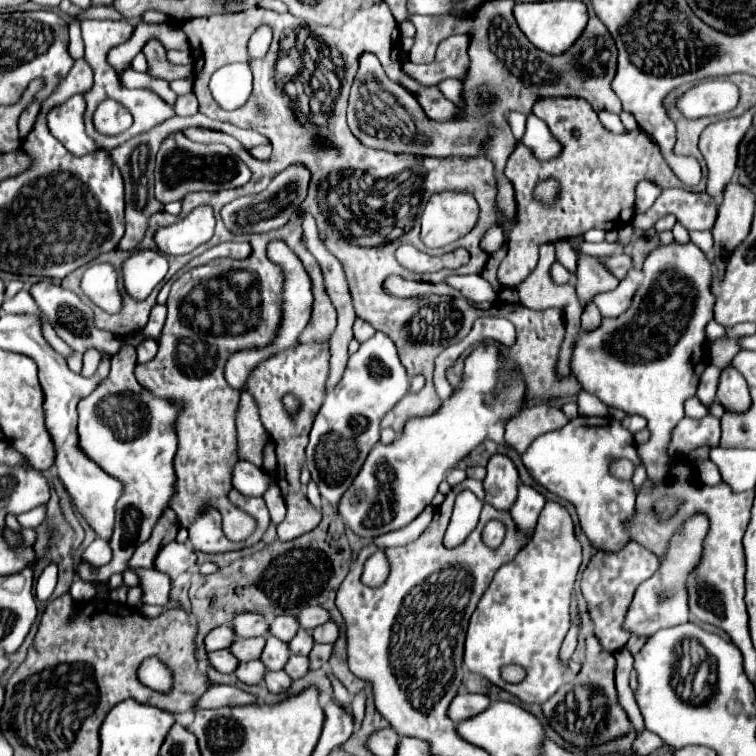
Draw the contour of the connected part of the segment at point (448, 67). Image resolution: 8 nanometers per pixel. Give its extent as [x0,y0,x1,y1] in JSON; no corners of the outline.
[403,36,469,84]

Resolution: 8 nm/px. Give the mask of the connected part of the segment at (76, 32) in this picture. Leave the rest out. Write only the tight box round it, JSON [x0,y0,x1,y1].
[69,20,84,60]

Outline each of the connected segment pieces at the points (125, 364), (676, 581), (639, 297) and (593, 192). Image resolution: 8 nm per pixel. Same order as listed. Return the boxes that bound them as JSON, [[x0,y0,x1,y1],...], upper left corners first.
[[77,344,179,586],[623,514,709,636],[571,242,713,480],[497,98,685,288]]

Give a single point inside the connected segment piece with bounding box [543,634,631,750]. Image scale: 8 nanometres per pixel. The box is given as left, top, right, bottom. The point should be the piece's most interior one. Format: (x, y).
(585, 712)

